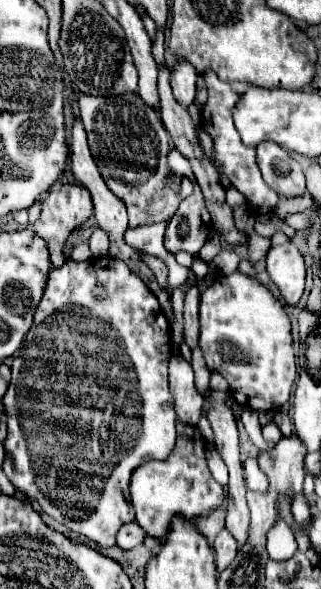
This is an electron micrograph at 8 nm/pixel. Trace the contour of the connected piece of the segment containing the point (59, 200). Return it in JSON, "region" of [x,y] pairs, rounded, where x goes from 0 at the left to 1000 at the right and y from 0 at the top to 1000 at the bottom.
{"region":[[[240,311],[190,314],[178,324],[159,324],[153,331],[140,331],[128,338],[128,345],[134,345],[134,355],[128,355],[128,368],[109,375],[109,396],[121,396],[146,409],[165,450],[190,453],[202,447],[196,416],[202,416],[209,402],[234,385],[259,382],[290,365],[290,345],[283,345],[277,324],[259,314],[240,314]]]}

